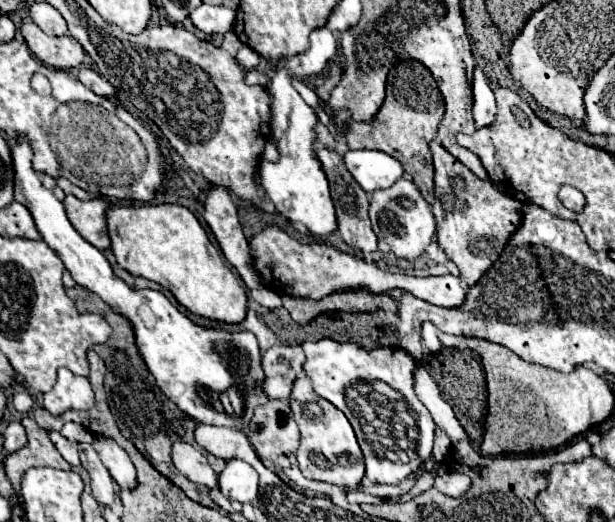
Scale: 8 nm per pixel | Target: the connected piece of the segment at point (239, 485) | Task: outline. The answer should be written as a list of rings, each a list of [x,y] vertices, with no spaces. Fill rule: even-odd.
[[[233,458],[219,472],[219,490],[225,498],[237,500],[241,504],[257,500],[257,472],[243,460]]]

